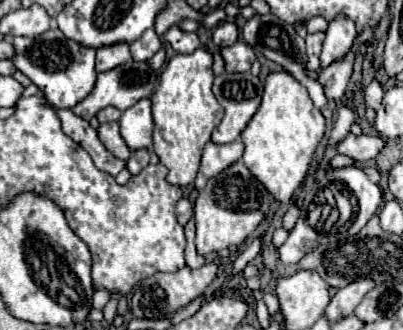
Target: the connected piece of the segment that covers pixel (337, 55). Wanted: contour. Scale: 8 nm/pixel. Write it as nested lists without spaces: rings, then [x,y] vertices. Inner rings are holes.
[[[336,16],[326,30],[326,40],[324,40],[322,54],[320,54],[320,66],[326,68],[326,66],[342,60],[348,54],[348,50],[352,48],[354,38],[356,38],[354,22],[348,20],[346,16]]]

